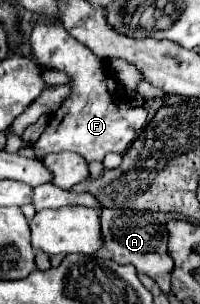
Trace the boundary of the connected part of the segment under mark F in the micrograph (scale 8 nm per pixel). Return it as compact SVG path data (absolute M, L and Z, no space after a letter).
M61 21L37 23L31 31L29 43L33 59L45 69L65 71L69 77L67 85L71 89L71 95L53 113L47 129L31 145L35 157L41 161L47 153L75 151L85 159L85 163L93 163L103 161L107 153L125 153L149 123L147 109L143 105L137 107L125 99L119 83L107 71L107 63L91 53L91 49L87 49L75 37L71 37Z

